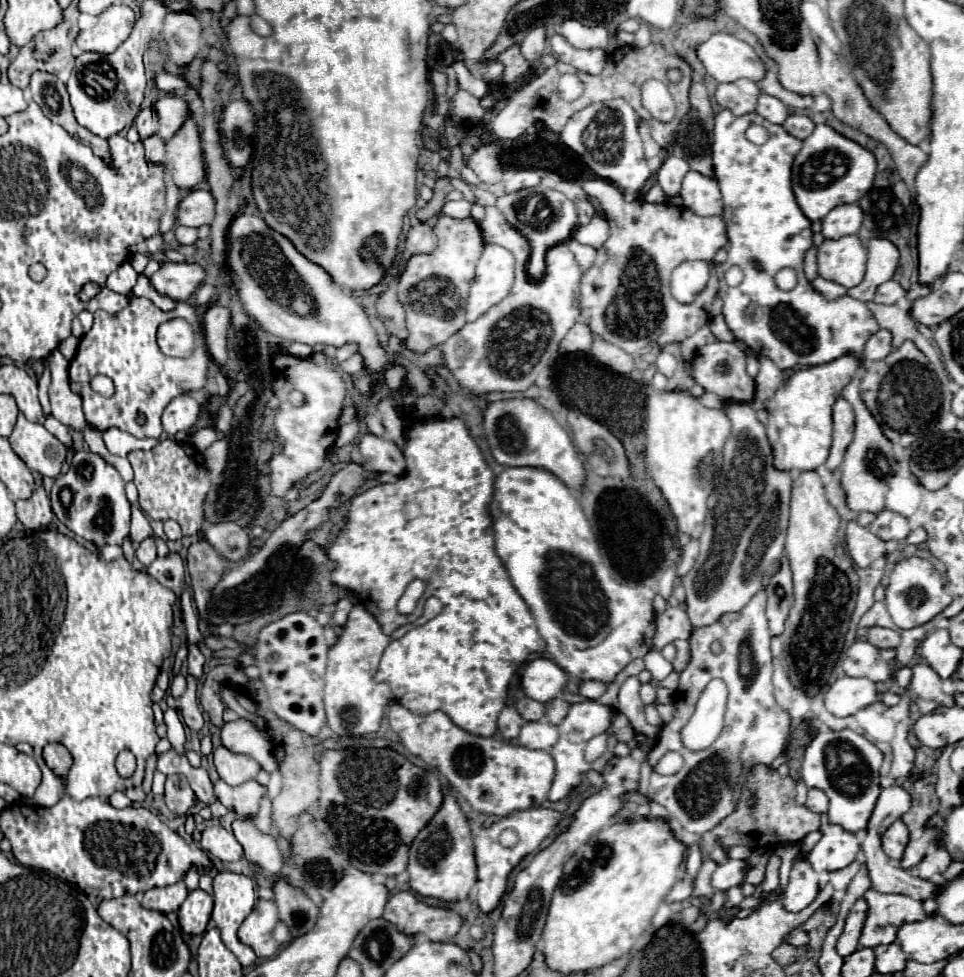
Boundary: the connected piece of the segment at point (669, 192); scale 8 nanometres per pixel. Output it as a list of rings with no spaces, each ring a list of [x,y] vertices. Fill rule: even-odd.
[[[668,155],[656,175],[658,185],[662,187],[662,191],[666,193],[666,197],[676,197],[680,195],[680,185],[684,175],[690,171],[690,165],[676,155]]]

